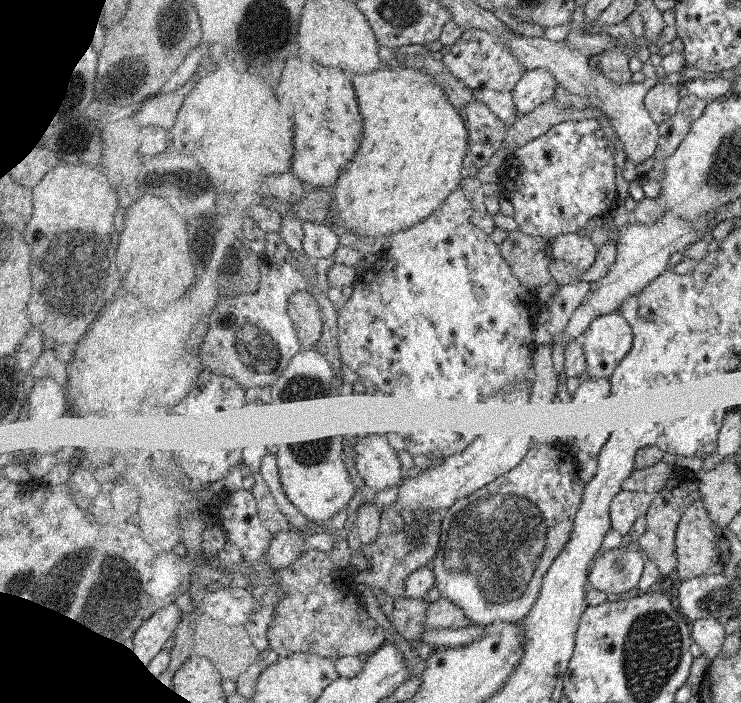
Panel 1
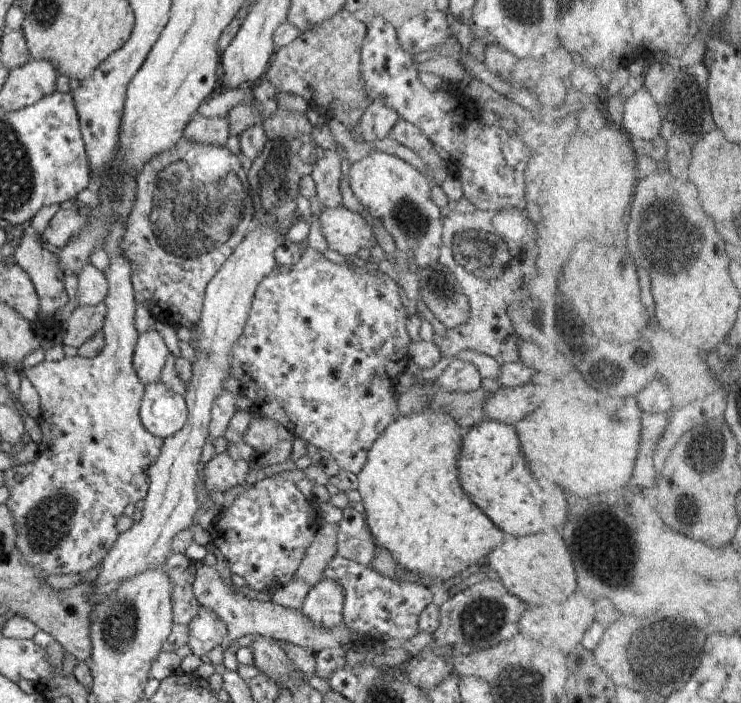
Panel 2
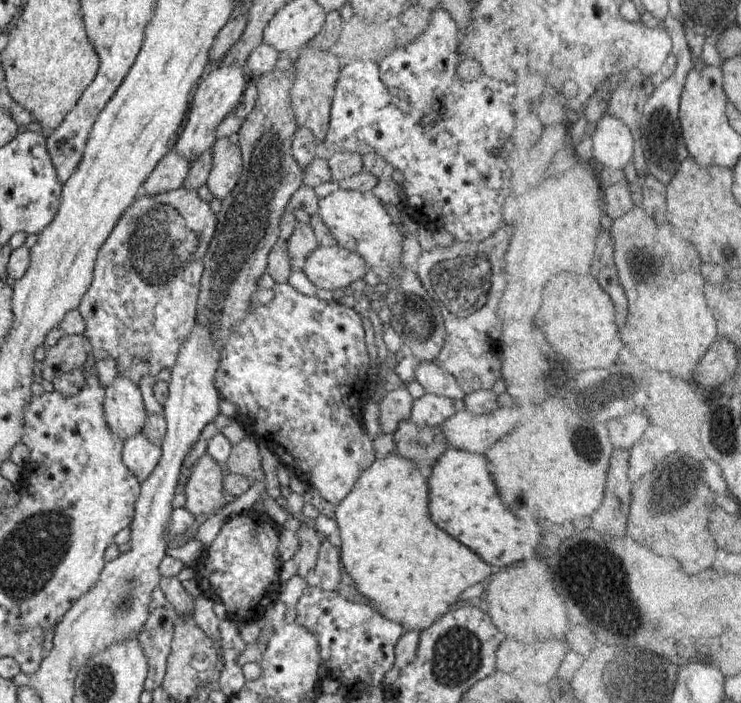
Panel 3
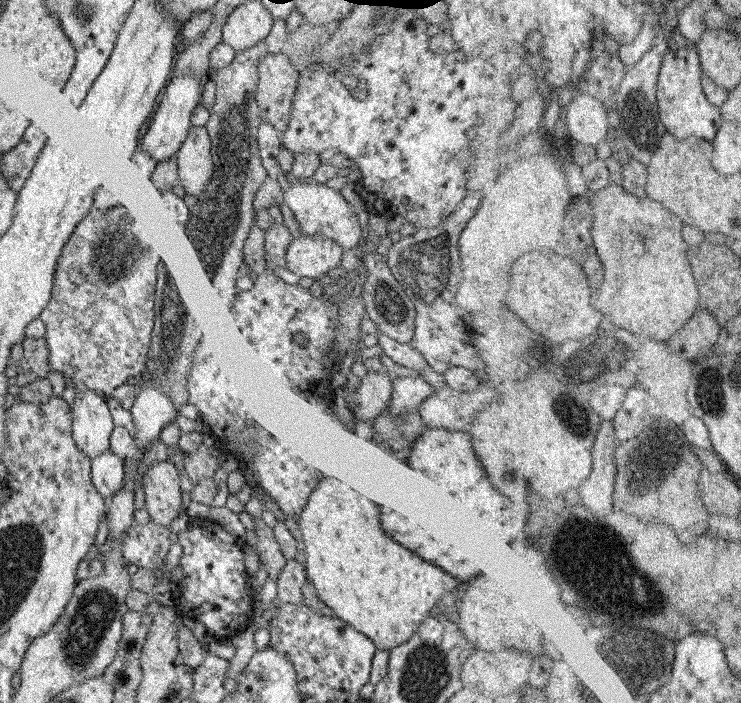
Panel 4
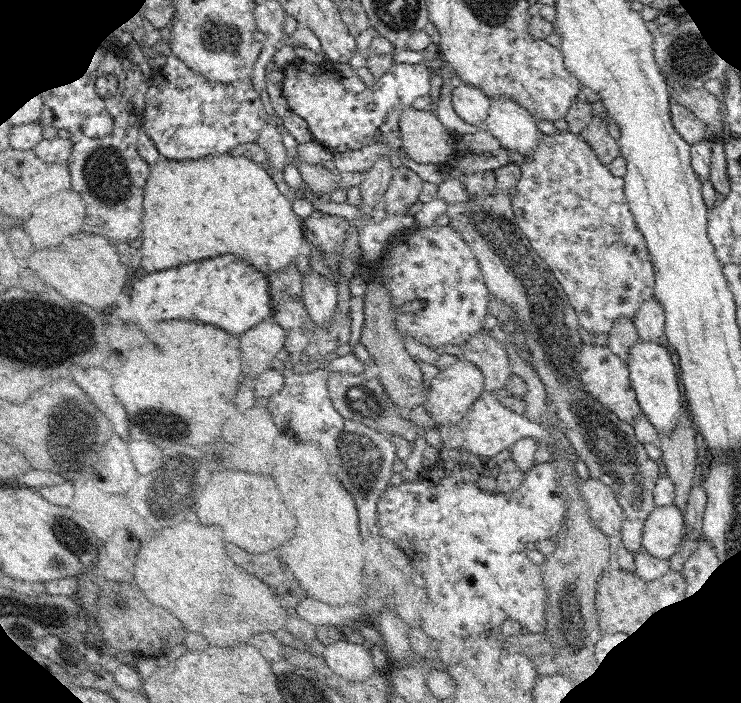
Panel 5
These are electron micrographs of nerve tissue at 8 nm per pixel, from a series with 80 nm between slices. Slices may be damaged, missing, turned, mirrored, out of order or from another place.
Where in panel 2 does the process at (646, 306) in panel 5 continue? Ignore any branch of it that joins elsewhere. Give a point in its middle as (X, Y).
(208, 131)

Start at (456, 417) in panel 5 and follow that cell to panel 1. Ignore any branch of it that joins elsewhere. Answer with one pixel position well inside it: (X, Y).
(379, 466)

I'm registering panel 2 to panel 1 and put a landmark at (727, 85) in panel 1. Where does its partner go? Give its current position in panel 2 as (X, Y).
(150, 674)

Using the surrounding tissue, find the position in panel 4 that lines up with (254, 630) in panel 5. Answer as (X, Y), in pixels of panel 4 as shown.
(636, 203)

